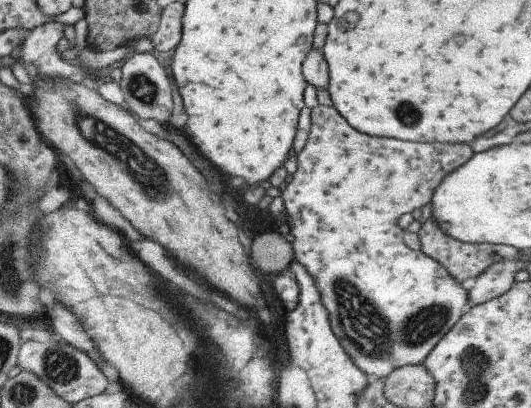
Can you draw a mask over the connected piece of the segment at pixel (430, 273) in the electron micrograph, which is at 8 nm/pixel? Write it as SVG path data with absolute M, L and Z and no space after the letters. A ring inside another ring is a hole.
M318 104L312 108L312 129L305 145L305 149L297 155L297 169L292 174L292 180L281 192L286 211L286 223L294 236L293 247L295 248L296 259L299 259L305 269L311 273L311 277L316 280L317 287L321 291L321 297L327 311L335 335L341 341L343 349L347 351L349 357L353 359L355 365L364 371L370 378L385 380L395 371L403 366L421 365L436 349L445 335L457 325L457 322L464 317L465 312L472 305L472 295L470 291L465 291L461 287L459 280L455 279L445 265L441 265L437 259L433 259L421 250L413 250L405 245L403 235L406 231L399 227L399 219L405 213L411 213L415 209L425 207L433 199L437 187L441 185L459 167L463 167L470 159L473 159L475 151L468 143L421 143L414 141L399 140L397 138L377 137L367 135L359 129L353 127L345 116L341 115L338 109Z

